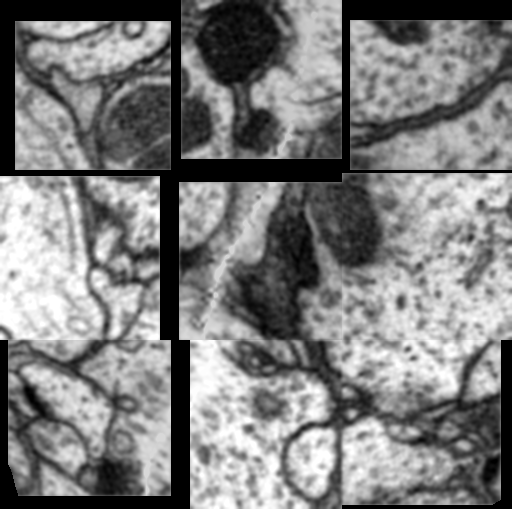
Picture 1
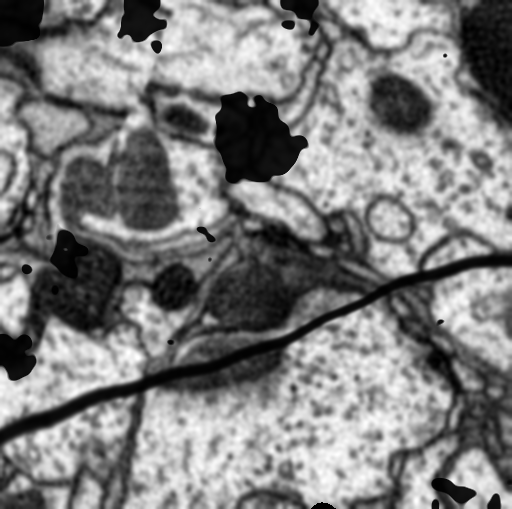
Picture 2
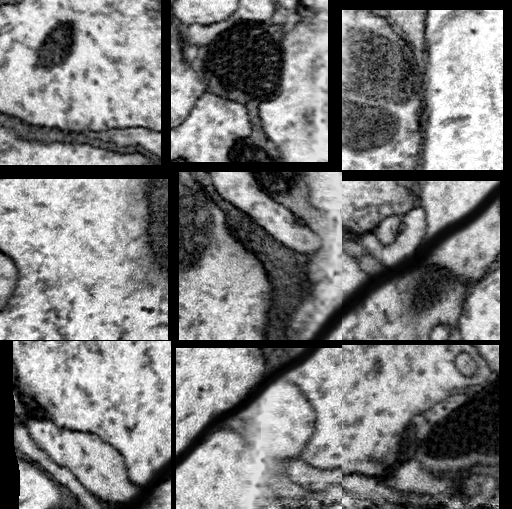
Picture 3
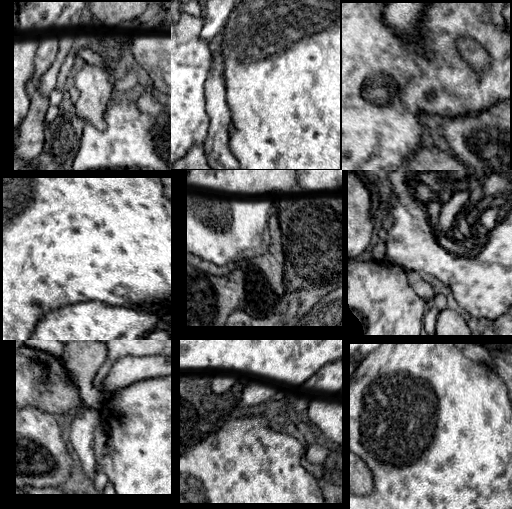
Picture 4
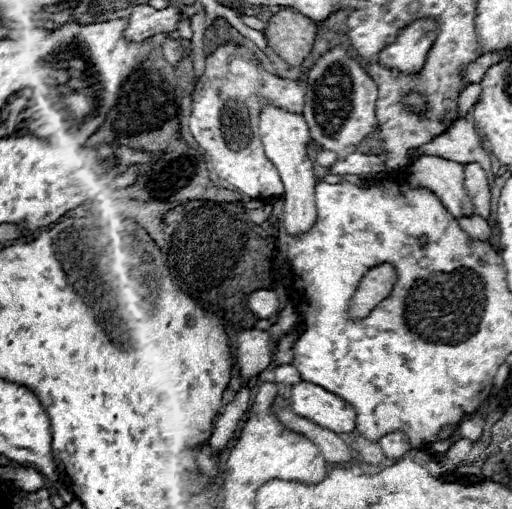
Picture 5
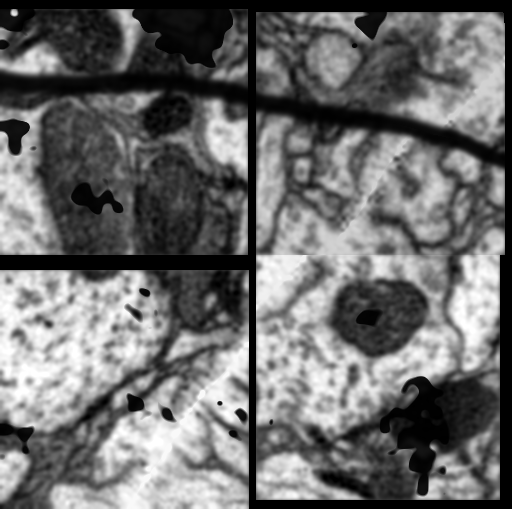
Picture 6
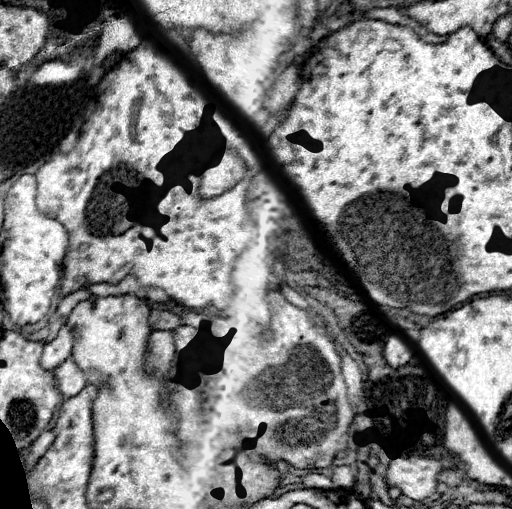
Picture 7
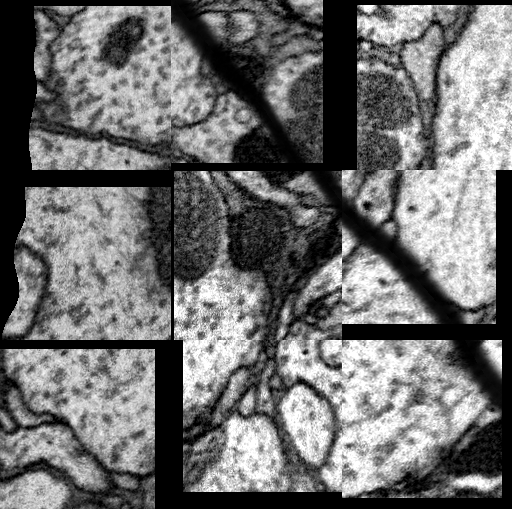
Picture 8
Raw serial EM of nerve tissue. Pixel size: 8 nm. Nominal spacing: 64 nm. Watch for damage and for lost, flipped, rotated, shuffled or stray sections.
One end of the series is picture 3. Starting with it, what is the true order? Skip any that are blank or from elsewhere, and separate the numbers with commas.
3, 1, 8, 2, 7, 6, 5, 4

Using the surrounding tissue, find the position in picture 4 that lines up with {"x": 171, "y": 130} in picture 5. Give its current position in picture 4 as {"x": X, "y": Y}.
{"x": 217, "y": 278}

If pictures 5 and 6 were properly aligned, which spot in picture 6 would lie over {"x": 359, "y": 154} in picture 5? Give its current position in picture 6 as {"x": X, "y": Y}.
{"x": 341, "y": 170}

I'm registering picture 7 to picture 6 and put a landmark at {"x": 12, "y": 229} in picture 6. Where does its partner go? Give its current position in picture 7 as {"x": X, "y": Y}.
{"x": 481, "y": 197}

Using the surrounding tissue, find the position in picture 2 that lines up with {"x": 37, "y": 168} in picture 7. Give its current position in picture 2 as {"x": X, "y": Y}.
{"x": 463, "y": 43}

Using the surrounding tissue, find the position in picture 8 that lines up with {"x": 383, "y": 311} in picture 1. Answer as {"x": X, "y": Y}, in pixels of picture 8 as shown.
{"x": 189, "y": 324}

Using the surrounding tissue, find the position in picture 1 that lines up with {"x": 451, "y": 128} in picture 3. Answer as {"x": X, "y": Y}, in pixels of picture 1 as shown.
{"x": 54, "y": 196}

